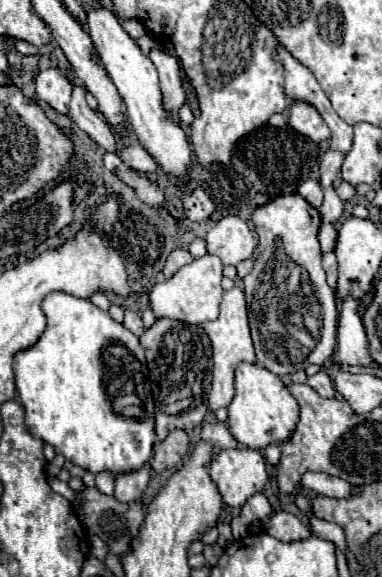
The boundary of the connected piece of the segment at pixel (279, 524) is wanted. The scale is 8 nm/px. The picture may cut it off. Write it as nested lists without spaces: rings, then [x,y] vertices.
[[[273,512],[269,522],[265,524],[265,532],[281,542],[305,540],[311,536],[309,526],[289,512]]]

